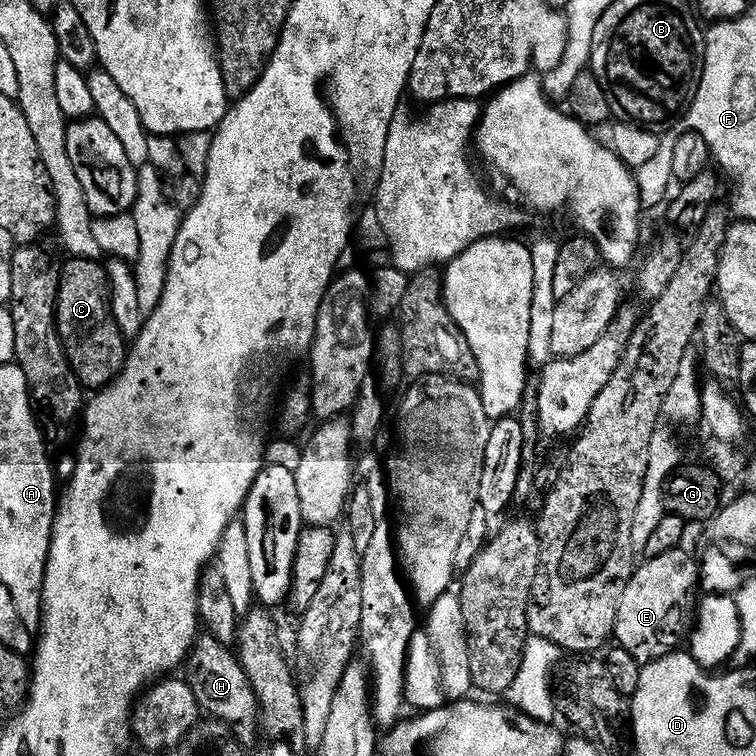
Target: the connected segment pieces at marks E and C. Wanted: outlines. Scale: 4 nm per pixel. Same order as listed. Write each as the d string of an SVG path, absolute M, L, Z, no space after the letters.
M683 547L670 550L653 560L645 559L644 565L637 567L632 573L630 582L626 586L626 594L622 594L622 602L618 606L616 619L615 643L622 650L626 650L641 666L653 664L663 656L673 655L680 644L680 635L684 632L684 603L695 593L698 588L701 569L698 560L690 553L684 552Z
M69 259L60 270L60 289L56 303L56 329L64 347L68 361L72 363L74 374L81 385L88 390L103 390L124 371L130 351L123 334L118 330L118 322L114 322L114 314L110 306L112 291L108 285L108 269L100 260Z

